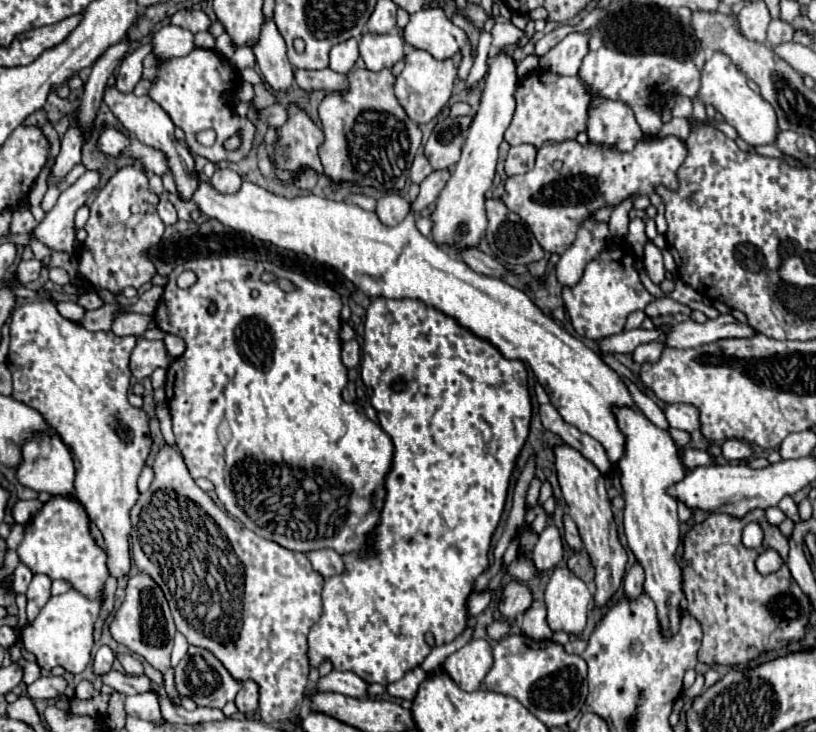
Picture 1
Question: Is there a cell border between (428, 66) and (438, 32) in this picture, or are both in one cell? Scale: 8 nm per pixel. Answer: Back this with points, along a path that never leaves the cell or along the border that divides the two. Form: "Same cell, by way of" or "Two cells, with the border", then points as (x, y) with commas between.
Two cells, with the border (408, 49), (423, 49), (439, 60), (446, 60), (448, 57), (453, 57), (454, 53), (461, 51), (463, 59), (458, 69), (458, 81)

